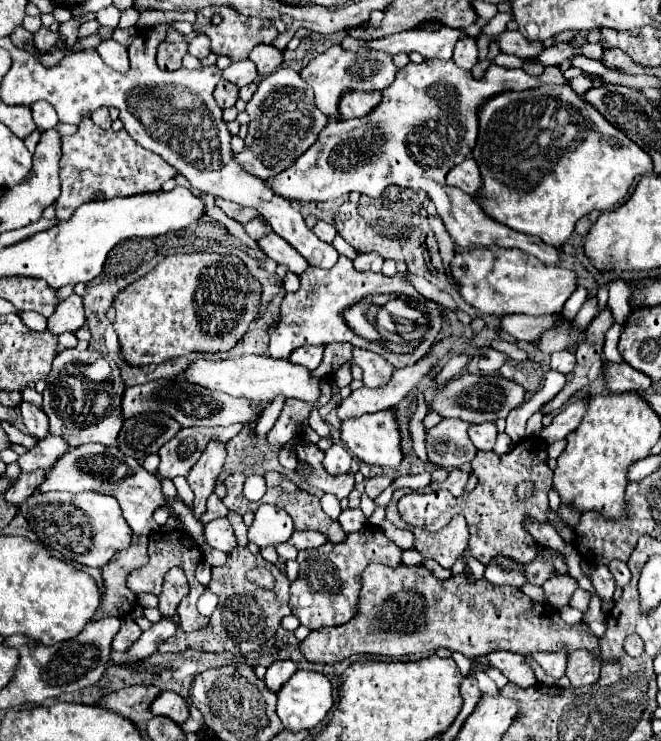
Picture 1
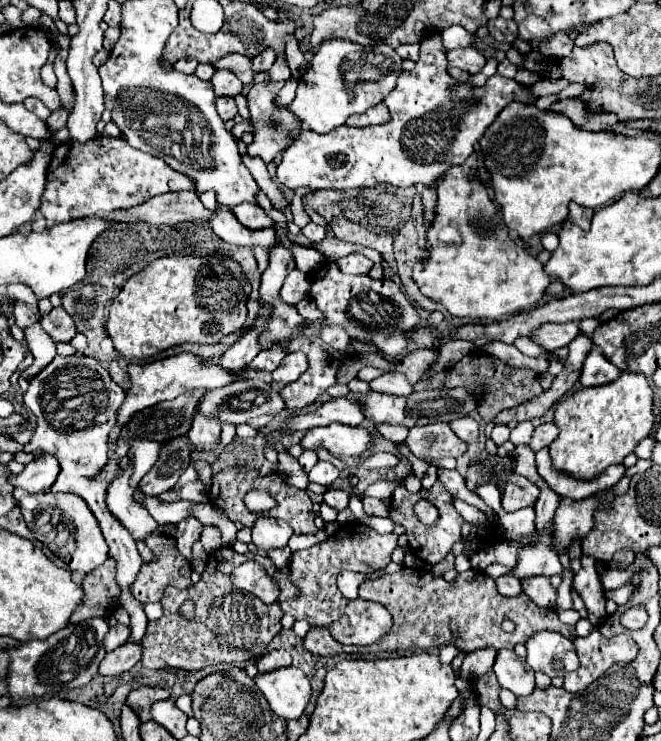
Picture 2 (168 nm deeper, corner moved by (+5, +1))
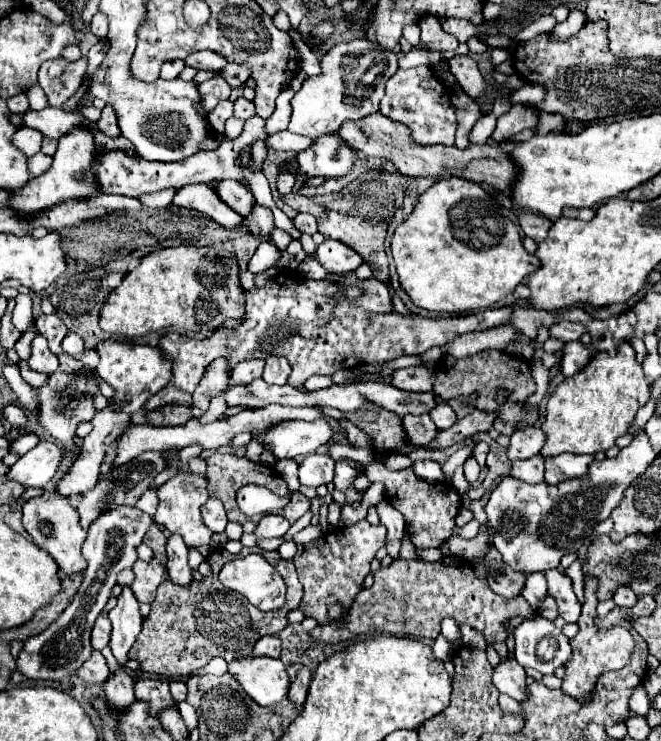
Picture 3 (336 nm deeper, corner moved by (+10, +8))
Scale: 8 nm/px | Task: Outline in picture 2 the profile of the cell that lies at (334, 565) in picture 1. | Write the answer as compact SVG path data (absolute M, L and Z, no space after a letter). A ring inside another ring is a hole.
M348 523L342 525L332 537L326 541L312 545L302 551L294 551L290 557L290 575L292 575L292 585L298 591L298 597L282 601L284 605L288 603L288 613L294 619L306 619L310 625L320 625L330 631L330 635L340 641L342 645L370 645L376 643L386 631L392 627L392 615L378 603L364 601L364 599L346 599L338 585L336 577L350 569L358 573L374 573L384 569L392 559L392 551L398 545L398 535L380 535L372 527L364 523Z

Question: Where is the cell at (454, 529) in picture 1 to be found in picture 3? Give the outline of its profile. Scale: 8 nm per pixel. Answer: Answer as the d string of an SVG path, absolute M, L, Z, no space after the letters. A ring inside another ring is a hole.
M344 460L344 462L352 467L362 466L363 475L369 478L371 482L381 480L387 486L385 500L405 516L407 524L411 526L411 542L415 546L419 546L419 548L439 548L441 542L451 538L453 528L455 528L455 516L461 508L461 496L457 494L455 486L451 482L429 484L429 482L417 478L413 468L405 468L401 472L391 472L383 466L383 462L371 462L367 465L352 460Z

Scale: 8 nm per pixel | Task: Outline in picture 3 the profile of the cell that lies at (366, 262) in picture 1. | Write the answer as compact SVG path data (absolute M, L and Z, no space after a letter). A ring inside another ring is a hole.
M325 240L323 244L319 244L315 258L327 272L335 272L335 274L351 272L363 262L357 252L353 252L349 246L337 240Z

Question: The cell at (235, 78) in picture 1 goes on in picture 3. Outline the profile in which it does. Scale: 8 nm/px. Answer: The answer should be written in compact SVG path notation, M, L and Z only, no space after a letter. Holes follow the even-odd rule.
M211 78L199 84L199 96L201 96L201 106L205 110L205 114L209 114L219 100L229 98L231 88L223 78Z

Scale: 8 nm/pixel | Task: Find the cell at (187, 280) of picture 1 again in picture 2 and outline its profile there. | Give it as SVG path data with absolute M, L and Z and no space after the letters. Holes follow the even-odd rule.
M226 255L160 257L152 261L146 269L138 271L134 277L130 277L128 283L120 289L120 293L112 299L106 329L110 339L114 341L116 351L124 359L150 359L156 357L160 351L182 343L214 345L220 343L224 335L230 335L244 327L246 301L250 297L250 291L252 287L242 267Z

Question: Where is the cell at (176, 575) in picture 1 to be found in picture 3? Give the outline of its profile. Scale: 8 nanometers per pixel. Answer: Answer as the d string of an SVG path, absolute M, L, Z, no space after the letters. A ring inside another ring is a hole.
M225 548L215 550L211 556L207 556L207 562L211 564L213 574L205 578L205 582L199 584L197 580L193 580L189 586L183 588L183 586L177 586L165 580L157 588L157 596L151 602L151 612L143 622L143 630L129 650L129 656L141 662L141 670L163 674L163 676L179 676L179 678L191 676L193 670L203 668L215 656L221 656L227 662L251 656L253 646L261 636L279 634L289 624L287 612L299 608L301 598L303 598L303 586L297 580L293 562L281 560L275 552L271 552L271 564L283 576L287 584L287 600L283 608L263 614L257 608L253 608L243 596L225 588L219 582L217 578L219 570L229 560L233 560L233 556ZM199 646L207 650L207 656L197 660L193 658L193 652Z

